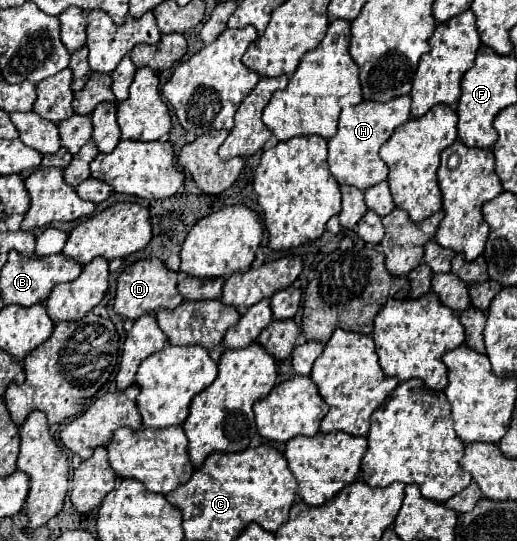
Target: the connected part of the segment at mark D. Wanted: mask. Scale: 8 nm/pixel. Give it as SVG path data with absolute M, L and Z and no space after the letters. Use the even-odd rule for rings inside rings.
M151 257L129 265L117 279L117 297L115 297L115 311L125 319L139 319L145 313L155 313L161 307L177 307L183 303L183 297L177 293L179 275L165 267L163 261Z

